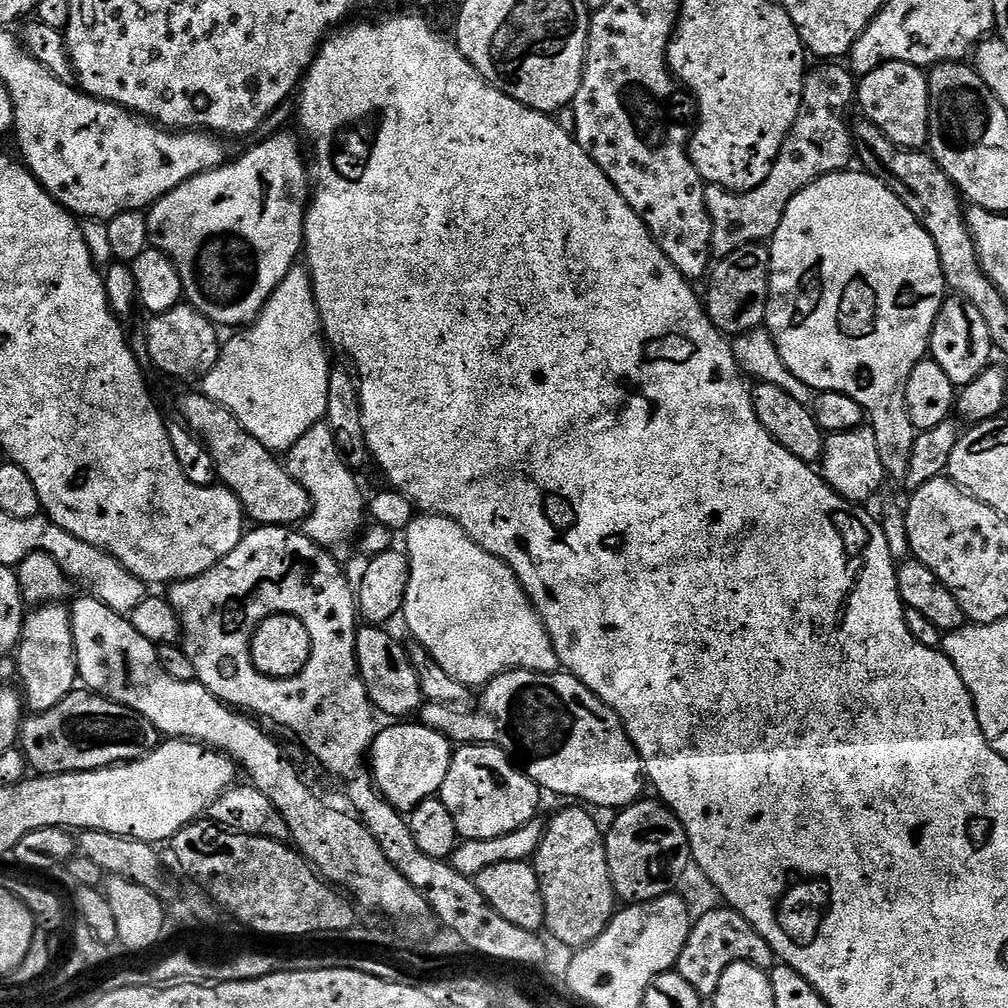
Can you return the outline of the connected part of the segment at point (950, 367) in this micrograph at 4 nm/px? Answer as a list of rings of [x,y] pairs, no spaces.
[[[952,294],[944,301],[938,318],[934,322],[934,330],[930,341],[930,356],[946,370],[946,378],[963,390],[970,382],[974,382],[985,368],[989,367],[991,356],[994,356],[990,330],[986,330],[986,321],[968,300]]]

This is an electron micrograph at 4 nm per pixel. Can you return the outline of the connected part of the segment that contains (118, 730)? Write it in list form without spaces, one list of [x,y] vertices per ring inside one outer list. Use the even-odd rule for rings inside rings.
[[[73,690],[58,702],[58,706],[25,719],[20,726],[18,747],[36,776],[61,776],[67,772],[93,772],[99,768],[112,768],[121,762],[141,760],[146,753],[153,752],[161,740],[161,734],[142,714],[94,692]]]

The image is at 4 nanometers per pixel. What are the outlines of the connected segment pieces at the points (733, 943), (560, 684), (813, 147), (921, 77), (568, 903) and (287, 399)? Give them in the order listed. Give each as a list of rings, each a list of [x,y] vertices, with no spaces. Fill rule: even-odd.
[[[719,907],[695,917],[690,938],[686,938],[686,946],[682,946],[682,954],[675,967],[675,971],[686,978],[690,986],[694,986],[701,998],[715,997],[718,982],[722,982],[722,974],[726,974],[730,966],[753,964],[756,968],[768,970],[774,964],[772,948],[766,938],[762,938],[762,934],[758,934],[758,930],[754,930],[754,926],[746,922],[746,918],[742,918],[742,914],[738,914],[733,908]]]
[[[563,670],[503,672],[484,685],[471,712],[456,712],[441,704],[425,703],[418,713],[418,720],[427,728],[438,730],[448,737],[453,745],[491,744],[493,748],[501,748],[519,765],[524,775],[536,783],[537,788],[545,793],[553,792],[556,796],[569,796],[572,799],[569,801],[593,809],[628,808],[645,795],[644,764],[619,716],[607,708],[580,679]]]
[[[820,62],[816,69],[804,77],[802,102],[798,118],[784,139],[782,150],[766,174],[766,182],[749,192],[727,192],[722,186],[709,184],[705,187],[706,210],[712,223],[712,254],[719,258],[742,250],[747,244],[764,244],[786,214],[786,206],[806,186],[831,172],[843,172],[854,160],[854,141],[849,121],[844,121],[844,112],[854,104],[854,77],[840,62]]]
[[[890,62],[878,66],[870,74],[859,77],[858,80],[858,108],[862,111],[863,119],[868,120],[874,126],[878,126],[878,130],[882,130],[882,134],[886,134],[886,138],[890,138],[890,142],[894,142],[899,148],[910,148],[920,150],[929,143],[928,133],[928,77],[925,69],[916,68],[912,64],[906,62]]]
[[[568,806],[564,808],[551,821],[546,824],[546,831],[540,838],[540,845],[534,857],[536,877],[542,890],[544,899],[544,922],[547,931],[552,931],[551,939],[558,943],[564,943],[573,950],[585,948],[590,942],[594,942],[606,930],[614,913],[618,908],[618,897],[608,869],[608,855],[604,845],[606,836],[596,825],[593,813],[584,806]]]
[[[292,267],[286,278],[278,282],[274,294],[270,294],[259,316],[236,335],[240,334],[233,340],[223,341],[218,362],[214,362],[212,369],[203,378],[203,395],[230,410],[230,414],[234,414],[234,418],[238,418],[238,422],[249,434],[258,438],[262,446],[266,446],[274,454],[286,454],[292,449],[294,442],[298,442],[298,438],[306,434],[306,430],[324,420],[332,377],[330,363],[328,364],[329,349],[320,327],[320,311],[312,294],[307,267]]]

